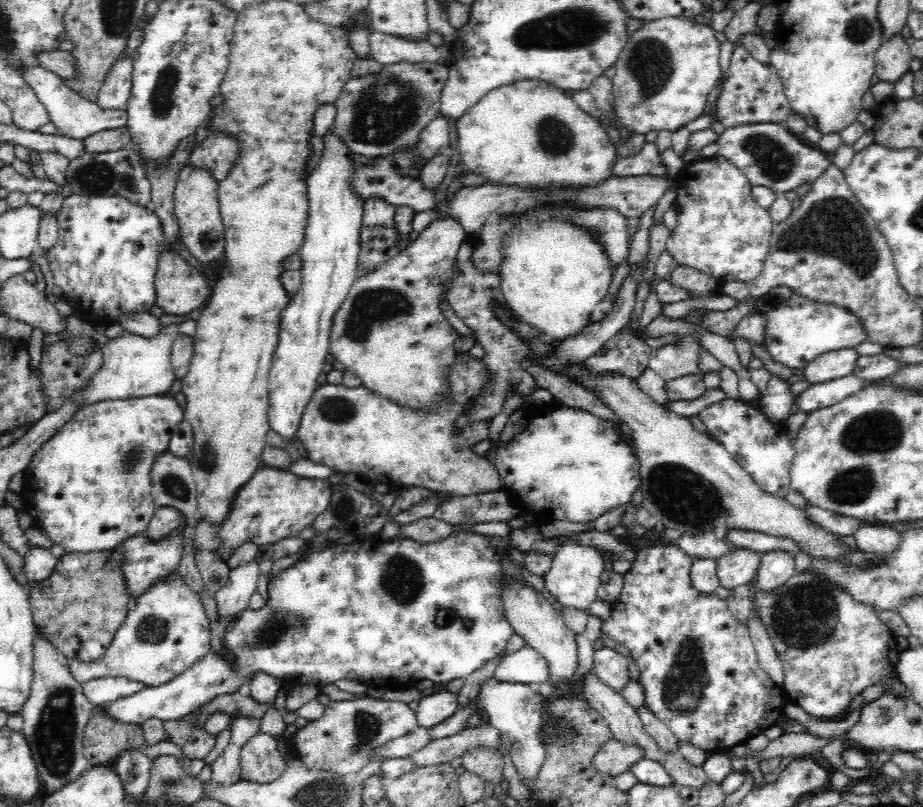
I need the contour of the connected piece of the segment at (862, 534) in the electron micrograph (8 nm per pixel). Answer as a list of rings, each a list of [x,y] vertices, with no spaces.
[[[868,525],[854,534],[857,549],[861,552],[888,554],[900,548],[900,533],[882,525]]]

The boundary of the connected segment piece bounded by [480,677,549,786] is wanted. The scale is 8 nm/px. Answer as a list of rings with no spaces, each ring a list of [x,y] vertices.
[[[492,677],[480,691],[480,700],[486,710],[486,716],[492,726],[500,732],[503,745],[508,749],[524,786],[528,781],[537,779],[540,767],[546,758],[546,747],[540,743],[536,732],[540,728],[540,722],[544,718],[546,704],[549,700],[538,692],[537,687],[536,684],[497,682]]]

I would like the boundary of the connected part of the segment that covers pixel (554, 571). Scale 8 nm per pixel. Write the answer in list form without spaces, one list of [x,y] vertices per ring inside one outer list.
[[[574,541],[562,543],[554,560],[551,560],[551,570],[543,577],[548,595],[564,607],[587,611],[592,602],[597,600],[597,591],[602,584],[601,572],[604,571],[605,562],[600,553],[594,548],[576,545]]]

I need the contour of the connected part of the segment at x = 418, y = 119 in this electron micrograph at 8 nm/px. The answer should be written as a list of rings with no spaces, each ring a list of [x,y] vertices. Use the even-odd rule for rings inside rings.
[[[437,62],[384,64],[378,73],[350,78],[333,103],[336,117],[328,134],[338,136],[348,151],[362,156],[386,156],[401,147],[410,149],[424,124],[441,114],[441,94],[448,78],[447,66]]]

